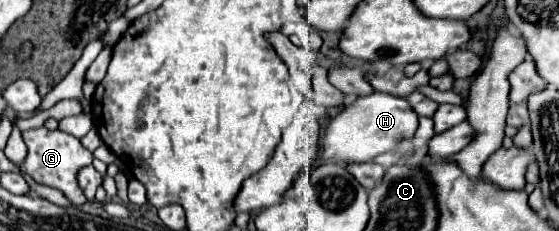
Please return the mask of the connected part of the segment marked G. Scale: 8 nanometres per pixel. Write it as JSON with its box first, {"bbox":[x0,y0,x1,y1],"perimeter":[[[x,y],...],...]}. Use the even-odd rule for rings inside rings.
{"bbox":[20,127,94,207],"perimeter":[[[38,127],[38,129],[24,131],[22,137],[24,137],[24,143],[28,145],[28,157],[20,165],[20,169],[24,173],[28,173],[30,177],[34,177],[36,183],[60,189],[76,207],[82,207],[88,199],[84,197],[84,193],[80,193],[80,187],[76,185],[76,173],[80,167],[90,165],[94,161],[92,153],[88,149],[84,149],[76,137],[72,137],[60,129],[48,131],[46,127]]]}

